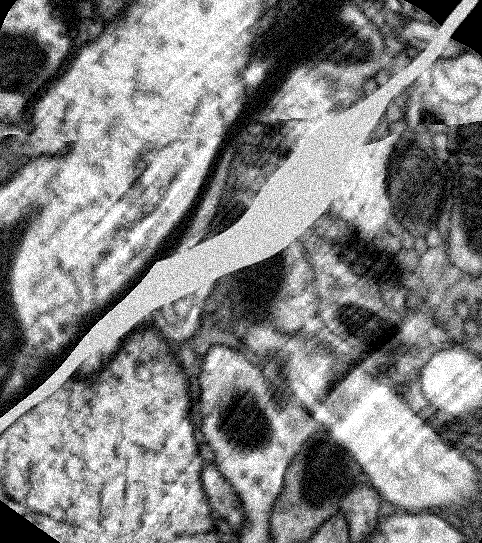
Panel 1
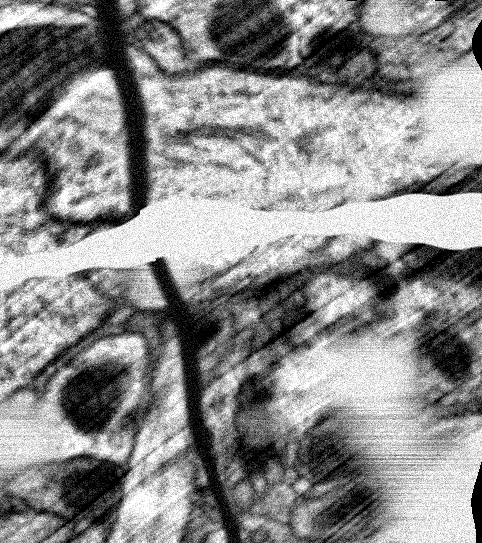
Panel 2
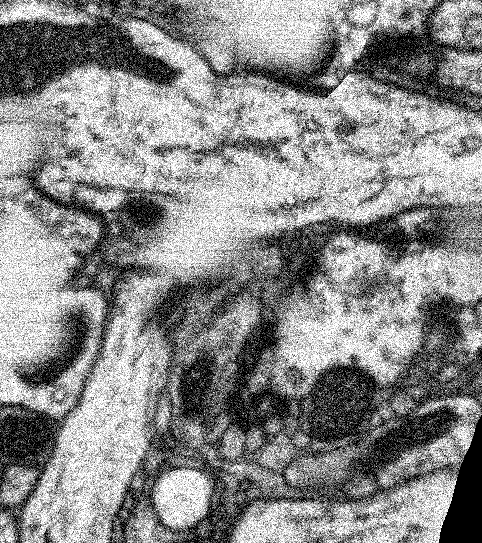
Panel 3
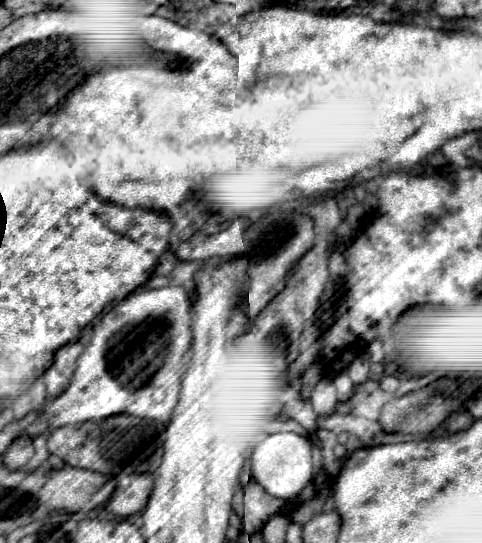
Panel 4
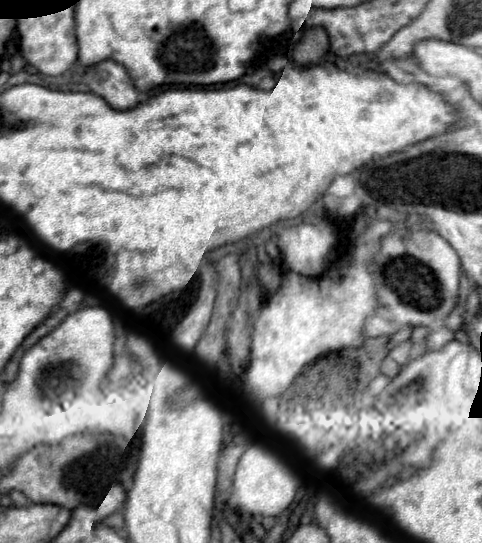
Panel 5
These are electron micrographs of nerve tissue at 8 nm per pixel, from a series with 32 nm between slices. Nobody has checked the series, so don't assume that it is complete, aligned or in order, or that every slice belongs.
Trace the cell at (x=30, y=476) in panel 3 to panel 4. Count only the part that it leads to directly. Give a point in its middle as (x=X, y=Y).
(x=133, y=492)

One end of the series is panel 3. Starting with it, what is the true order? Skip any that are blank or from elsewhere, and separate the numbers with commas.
3, 4, 2, 1, 5

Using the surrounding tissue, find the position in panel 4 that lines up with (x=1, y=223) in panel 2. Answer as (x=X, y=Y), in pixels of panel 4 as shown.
(x=46, y=200)

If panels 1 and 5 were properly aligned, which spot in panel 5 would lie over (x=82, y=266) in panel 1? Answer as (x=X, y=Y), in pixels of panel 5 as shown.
(x=37, y=188)

